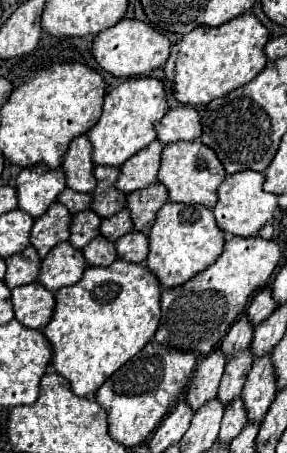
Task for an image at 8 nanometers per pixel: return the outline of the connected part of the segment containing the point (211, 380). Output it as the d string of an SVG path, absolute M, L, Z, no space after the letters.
M216 349L196 367L196 373L190 379L190 387L186 393L186 401L192 411L198 411L204 403L216 397L224 373L224 365L226 365L226 357L222 355L220 349Z

